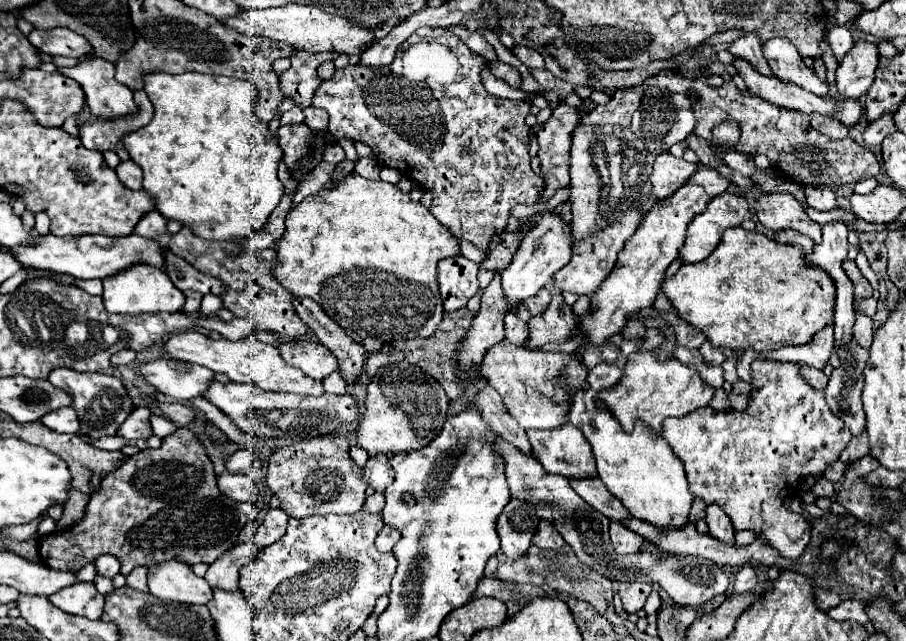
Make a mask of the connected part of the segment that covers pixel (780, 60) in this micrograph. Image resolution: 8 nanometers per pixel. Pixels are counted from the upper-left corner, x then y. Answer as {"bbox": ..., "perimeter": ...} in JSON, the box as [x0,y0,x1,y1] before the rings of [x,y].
{"bbox":[762,37,830,97],"perimeter":[[[776,37],[776,39],[768,41],[762,47],[762,51],[764,51],[764,57],[770,63],[774,75],[780,81],[794,83],[794,85],[798,85],[802,89],[808,89],[808,91],[812,91],[814,95],[820,95],[820,97],[828,95],[828,91],[830,91],[828,83],[824,83],[814,73],[814,69],[810,69],[802,63],[802,57],[798,55],[796,47],[788,39]]]}

